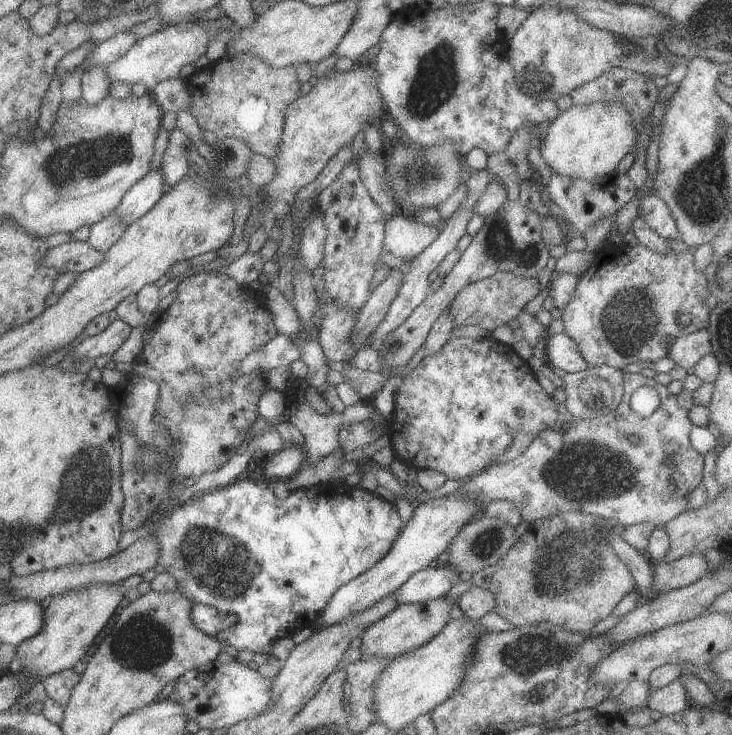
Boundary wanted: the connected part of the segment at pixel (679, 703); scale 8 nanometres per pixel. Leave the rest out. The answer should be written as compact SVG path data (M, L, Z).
M682 677L675 678L662 688L652 690L647 700L648 708L651 708L652 711L658 710L663 715L682 712L690 704Z

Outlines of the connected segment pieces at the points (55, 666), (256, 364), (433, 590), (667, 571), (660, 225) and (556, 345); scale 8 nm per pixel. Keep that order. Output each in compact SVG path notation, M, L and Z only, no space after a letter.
M94 583L57 594L45 609L43 629L36 636L23 640L16 646L15 654L18 654L21 661L22 672L42 681L47 676L72 669L76 662L80 662L88 654L96 636L108 624L112 614L117 612L116 608L125 597L126 591L122 587L124 584Z
M279 333L270 339L259 351L252 351L241 363L241 376L258 371L269 371L276 367L288 367L290 363L301 358L299 346L291 336Z
M448 564L439 568L428 566L412 574L394 594L399 604L434 600L447 595L450 588L460 580L460 574L454 566Z
M693 552L672 562L662 562L654 567L655 594L667 593L700 580L711 568L705 553Z
M646 195L641 200L639 207L642 208L642 218L646 221L646 224L662 238L668 241L681 238L673 214L661 198L656 195Z
M566 332L547 337L545 348L546 363L567 373L579 373L590 367L582 356L575 340Z

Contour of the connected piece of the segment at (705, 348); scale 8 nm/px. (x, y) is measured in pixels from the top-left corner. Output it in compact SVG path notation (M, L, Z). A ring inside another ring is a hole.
M700 329L673 340L669 346L668 357L678 366L691 372L695 364L710 352L712 352L710 333L707 329Z

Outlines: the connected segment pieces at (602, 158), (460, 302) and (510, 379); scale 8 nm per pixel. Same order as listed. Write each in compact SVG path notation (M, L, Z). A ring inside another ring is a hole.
M622 103L573 104L553 120L540 150L554 173L574 179L582 177L592 180L614 173L620 160L634 151L638 138L632 115Z
M496 271L488 278L468 283L454 299L450 309L455 318L455 328L467 324L478 324L491 332L498 326L508 324L513 318L517 318L524 306L530 302L541 290L539 275L525 277L508 271Z
M460 337L450 339L442 348L435 352L432 356L424 357L406 376L404 376L402 383L400 383L397 390L394 392L395 403L393 413L387 424L387 432L389 439L391 440L391 446L395 452L396 459L405 463L411 468L417 469L434 469L435 471L444 473L448 479L462 480L466 476L475 476L480 473L482 468L486 469L486 466L496 460L498 456L503 454L506 449L514 440L516 434L544 434L546 429L559 429L565 427L565 424L572 422L575 419L568 410L566 410L564 403L558 403L555 401L553 395L549 395L542 389L542 386L537 382L535 373L528 365L528 361L522 360L518 356L516 346L508 345L495 340L495 338L486 337L484 339L474 339L472 337ZM407 442L415 442L420 444L420 451L418 454L410 454L406 449Z

